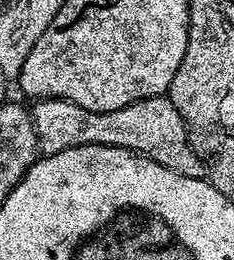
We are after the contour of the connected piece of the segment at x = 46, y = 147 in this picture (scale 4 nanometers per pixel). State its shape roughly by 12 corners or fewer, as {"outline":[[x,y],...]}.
{"outline":[[170,97],[89,112],[60,98],[30,107],[44,155],[89,144],[208,177]]}

